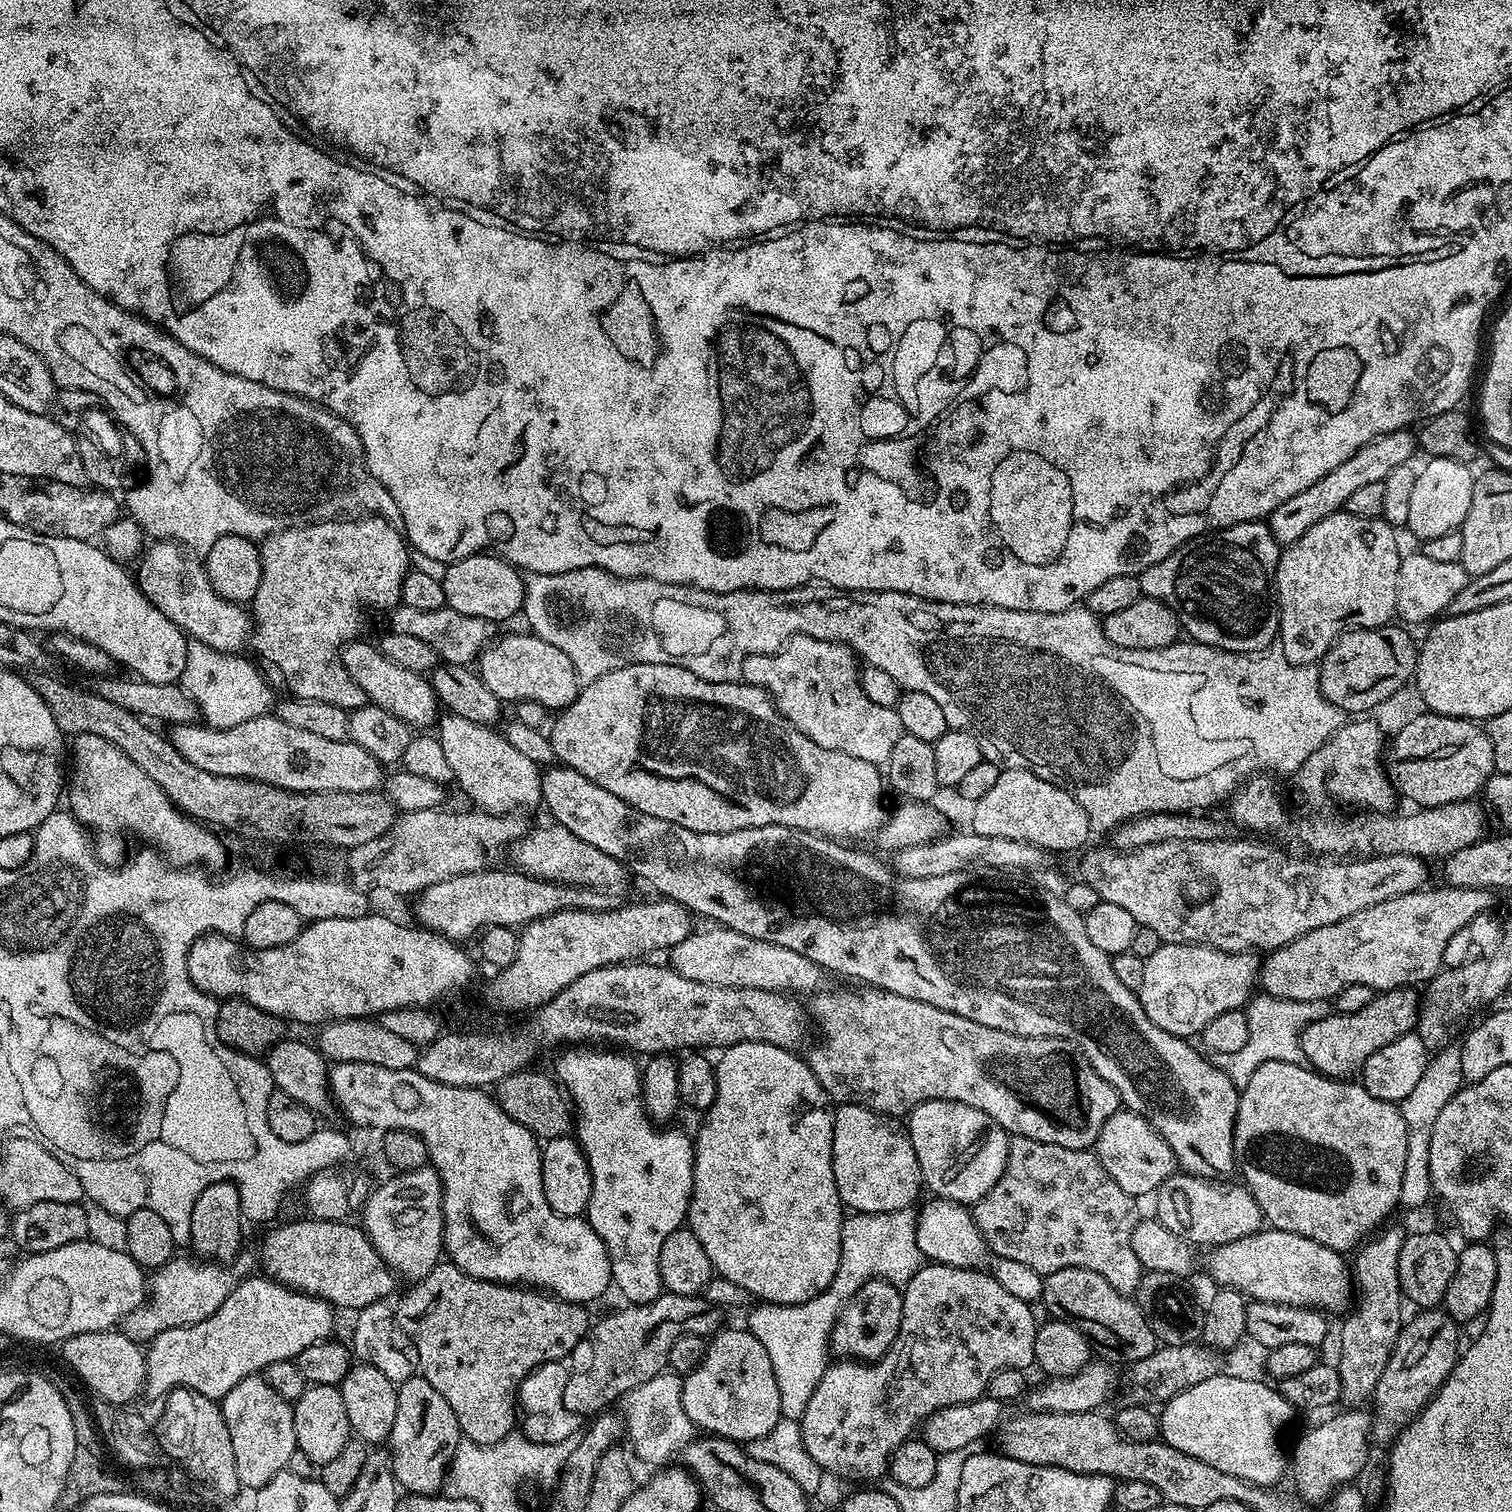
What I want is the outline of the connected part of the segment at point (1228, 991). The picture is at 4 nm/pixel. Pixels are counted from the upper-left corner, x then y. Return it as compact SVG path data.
M1161 943L1160 948L1144 961L1144 977L1138 993L1140 1005L1154 1026L1175 1036L1195 1037L1210 1021L1218 1018L1218 1014L1226 1014L1235 1008L1243 1009L1249 1003L1252 987L1255 989L1258 984L1261 963L1261 957L1251 951L1223 952L1205 944Z

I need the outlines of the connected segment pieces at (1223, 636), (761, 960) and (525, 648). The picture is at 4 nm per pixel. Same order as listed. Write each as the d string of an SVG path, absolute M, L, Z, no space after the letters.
M1259 520L1242 522L1229 528L1218 528L1203 536L1186 541L1162 562L1141 572L1140 590L1152 600L1170 606L1176 612L1183 631L1197 644L1221 648L1227 652L1263 654L1277 643L1280 635L1280 606L1276 603L1274 585L1281 545L1270 534L1267 523Z
M708 926L705 932L693 931L678 946L670 950L670 967L690 982L706 982L723 988L761 988L767 992L815 993L826 979L824 969L810 958L798 954L798 950L786 950L774 942L750 938L744 932L735 932L723 926Z
M524 632L504 636L501 640L493 639L490 646L485 647L478 657L478 674L482 682L494 690L501 702L542 702L542 706L549 710L562 710L570 706L582 687L580 676L574 670L574 662L570 662L558 646L550 646L550 642L540 636Z

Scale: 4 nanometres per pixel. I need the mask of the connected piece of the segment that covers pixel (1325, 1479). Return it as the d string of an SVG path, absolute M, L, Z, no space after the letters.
M1352 1406L1348 1412L1340 1412L1329 1420L1313 1426L1300 1436L1296 1449L1290 1452L1290 1480L1296 1483L1299 1499L1313 1505L1327 1501L1343 1484L1351 1484L1361 1475L1369 1463L1368 1444L1372 1431L1371 1411L1363 1412L1360 1406Z

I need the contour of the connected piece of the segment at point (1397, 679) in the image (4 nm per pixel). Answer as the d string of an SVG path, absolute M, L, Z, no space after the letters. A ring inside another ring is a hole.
M1392 627L1346 630L1319 661L1322 694L1345 714L1371 713L1371 708L1386 703L1407 680L1409 683L1415 677L1417 641L1412 641L1407 627Z

